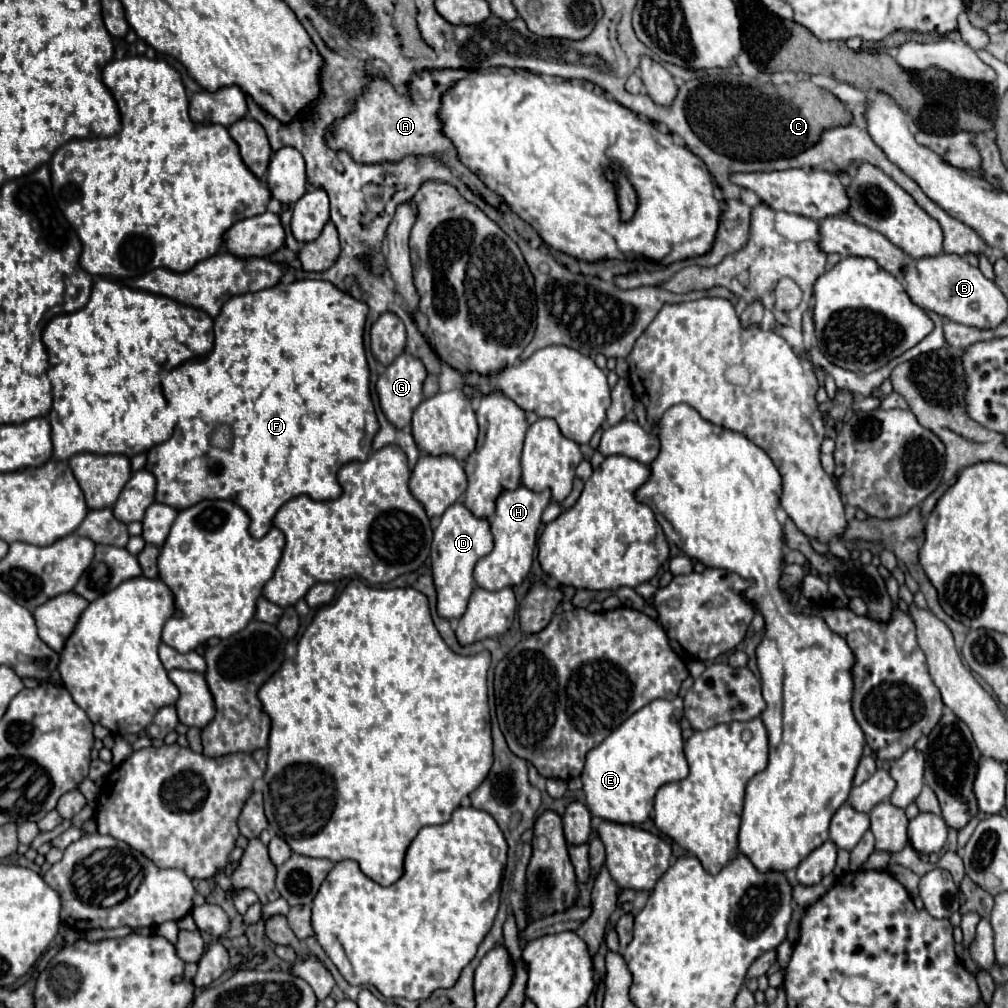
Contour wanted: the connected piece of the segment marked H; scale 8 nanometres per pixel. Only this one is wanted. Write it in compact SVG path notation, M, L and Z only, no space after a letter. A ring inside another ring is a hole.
M518 485L514 491L502 491L496 499L496 511L490 517L492 535L494 535L494 549L492 553L484 555L474 567L474 579L478 587L488 591L498 591L500 587L514 587L522 583L528 575L534 559L534 547L538 539L538 527L542 511L548 507L552 495L550 491L532 491L524 485Z

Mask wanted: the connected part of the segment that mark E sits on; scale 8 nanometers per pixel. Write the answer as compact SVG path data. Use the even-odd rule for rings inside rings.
M654 699L640 711L630 715L616 731L612 731L598 747L588 751L582 771L586 805L592 815L614 823L640 825L648 819L656 791L688 775L684 757L685 740L680 722L683 699Z

